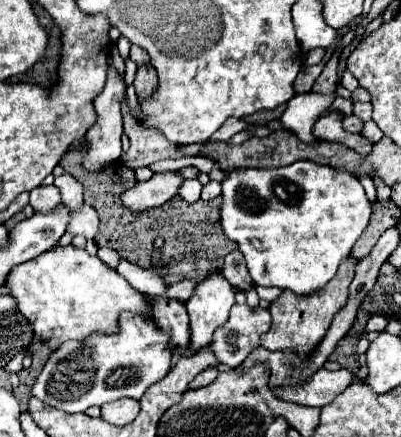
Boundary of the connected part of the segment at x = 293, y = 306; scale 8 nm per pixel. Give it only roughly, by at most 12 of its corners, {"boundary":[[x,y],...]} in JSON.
{"boundary":[[357,259],[321,291],[283,291],[271,303],[265,349],[309,355],[347,303]]}

